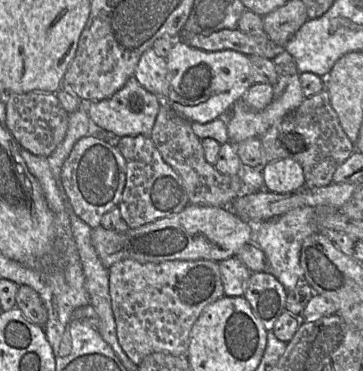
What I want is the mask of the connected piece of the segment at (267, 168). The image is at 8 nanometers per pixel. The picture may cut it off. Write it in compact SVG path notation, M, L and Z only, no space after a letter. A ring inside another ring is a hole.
M291 158L268 162L262 166L264 188L274 193L292 193L305 186L302 166Z

